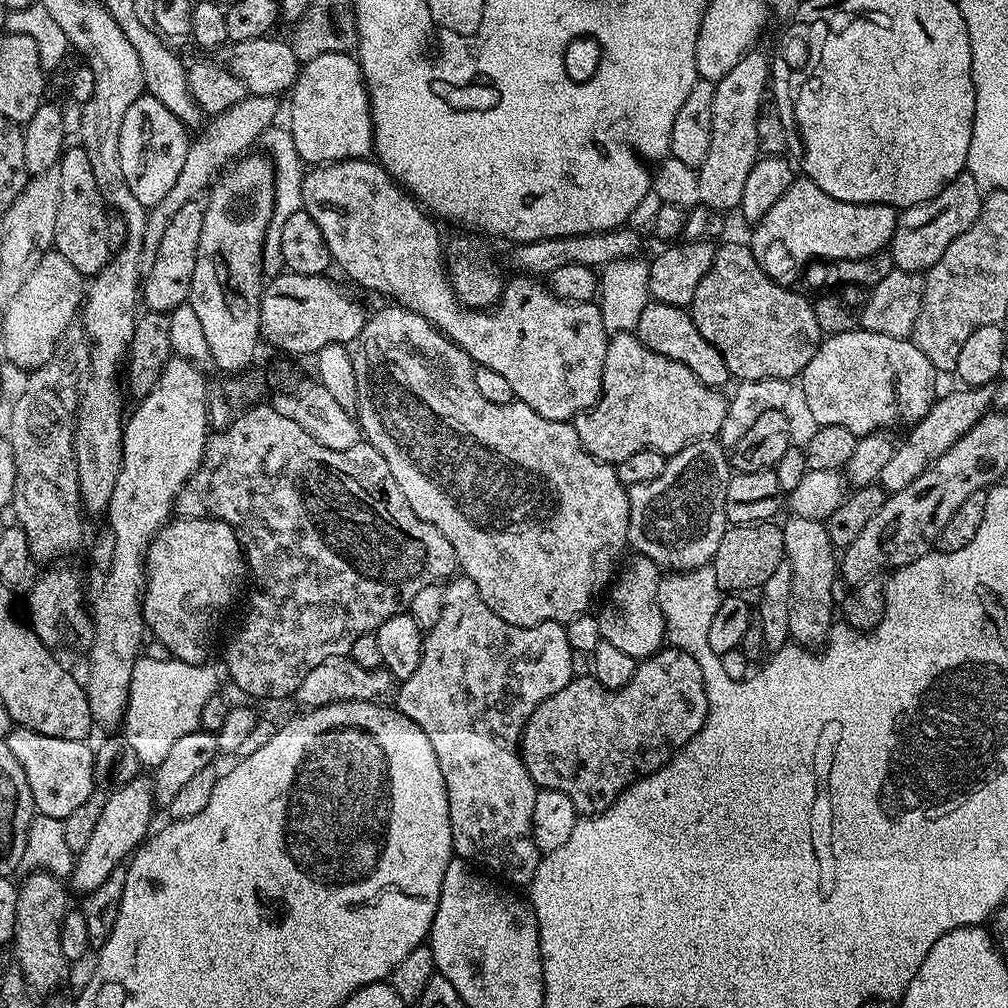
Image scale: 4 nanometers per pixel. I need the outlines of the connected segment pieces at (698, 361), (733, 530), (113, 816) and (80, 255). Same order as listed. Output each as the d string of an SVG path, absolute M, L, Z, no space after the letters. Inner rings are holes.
M648 303L646 310L642 310L642 318L638 318L635 335L639 336L641 342L650 350L689 368L700 381L711 388L720 388L724 383L729 383L728 367L722 354L718 354L715 346L706 342L702 334L698 334L698 326L694 326L692 313L688 308Z
M761 522L725 528L711 567L722 593L748 594L751 588L752 591L760 589L766 578L770 578L770 574L774 574L774 570L778 570L778 566L783 563L785 559L781 525L776 522Z
M139 774L120 788L111 789L86 850L75 857L70 875L71 891L87 894L102 886L112 871L121 867L148 839L153 827L152 811L157 811L157 808L156 795L152 792L152 782L147 775Z
M83 146L75 147L65 147L59 160L58 171L62 180L62 196L59 199L58 216L54 223L52 248L58 254L62 254L62 258L66 258L66 262L70 262L70 266L74 266L74 270L78 270L81 276L91 278L98 275L111 262L114 255L112 224L108 221L110 209L105 204L104 195L101 194L98 182L94 178L94 169L90 166L90 158Z

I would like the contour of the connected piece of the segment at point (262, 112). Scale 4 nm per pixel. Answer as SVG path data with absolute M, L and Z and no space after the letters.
M245 95L242 102L230 106L222 114L211 117L203 127L204 137L201 140L193 139L188 145L186 162L182 162L182 171L174 181L174 186L170 186L170 194L162 198L162 202L151 205L147 209L146 230L144 231L143 255L148 258L155 257L158 246L162 242L162 234L166 234L166 226L170 226L170 221L186 202L200 200L212 187L221 171L227 169L237 158L243 157L249 151L252 143L259 141L264 133L277 123L276 115L280 108L277 97L274 96L254 96Z

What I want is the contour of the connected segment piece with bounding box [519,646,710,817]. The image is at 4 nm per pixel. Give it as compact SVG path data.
M671 646L660 648L657 654L641 659L634 678L618 690L604 688L595 676L577 676L558 694L546 698L530 714L520 735L520 756L537 789L558 790L574 802L581 817L605 812L627 788L642 776L649 776L667 764L684 748L706 722L709 697L704 675L694 658Z

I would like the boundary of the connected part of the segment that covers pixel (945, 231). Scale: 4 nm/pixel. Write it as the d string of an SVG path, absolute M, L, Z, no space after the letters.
M966 170L954 178L930 202L915 204L897 215L894 238L890 245L892 263L901 272L927 273L946 254L946 246L965 232L978 218L982 203L982 186Z

